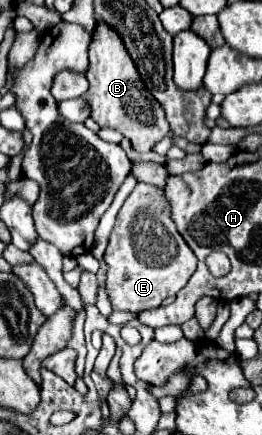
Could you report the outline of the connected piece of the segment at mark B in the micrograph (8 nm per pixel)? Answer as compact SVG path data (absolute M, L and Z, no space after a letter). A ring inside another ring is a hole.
M97 22L93 32L93 42L89 46L89 70L87 70L89 90L83 94L83 100L91 106L91 118L101 128L113 128L131 140L135 152L151 150L159 140L169 134L169 124L161 104L147 92L143 86L135 62L125 52L121 36L105 22Z

